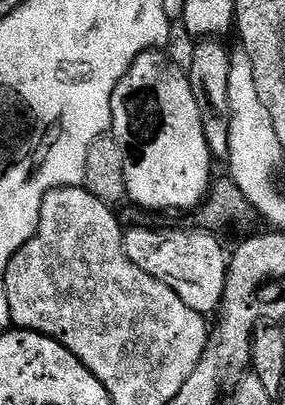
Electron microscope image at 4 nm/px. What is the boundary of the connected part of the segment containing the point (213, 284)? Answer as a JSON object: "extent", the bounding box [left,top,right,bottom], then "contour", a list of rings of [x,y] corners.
{"extent":[126,226,228,316],"contour":[[[138,226],[135,230],[127,229],[126,251],[128,260],[136,264],[148,276],[156,276],[188,308],[200,312],[203,316],[210,316],[222,305],[224,288],[226,287],[226,267],[228,265],[227,251],[222,251],[222,246],[217,242],[213,233],[201,228],[194,230],[149,230],[146,226]]]}

